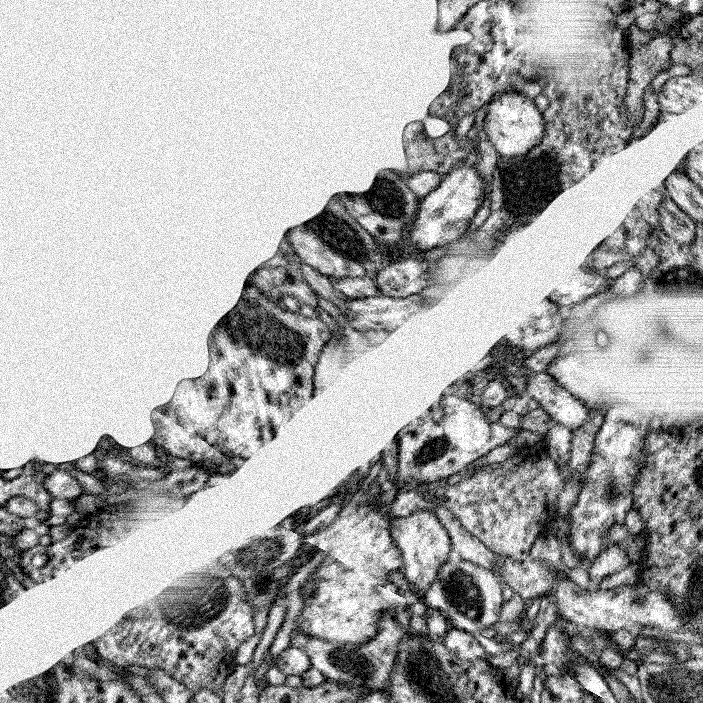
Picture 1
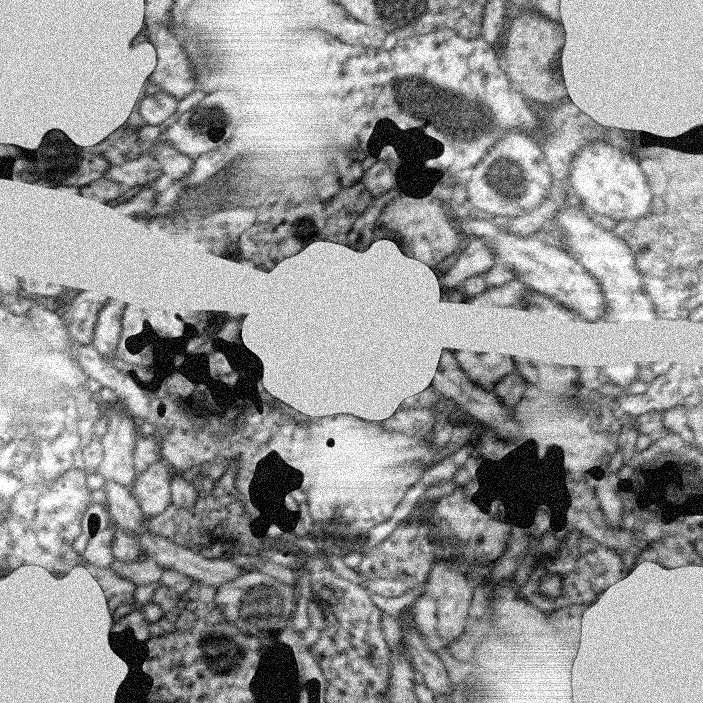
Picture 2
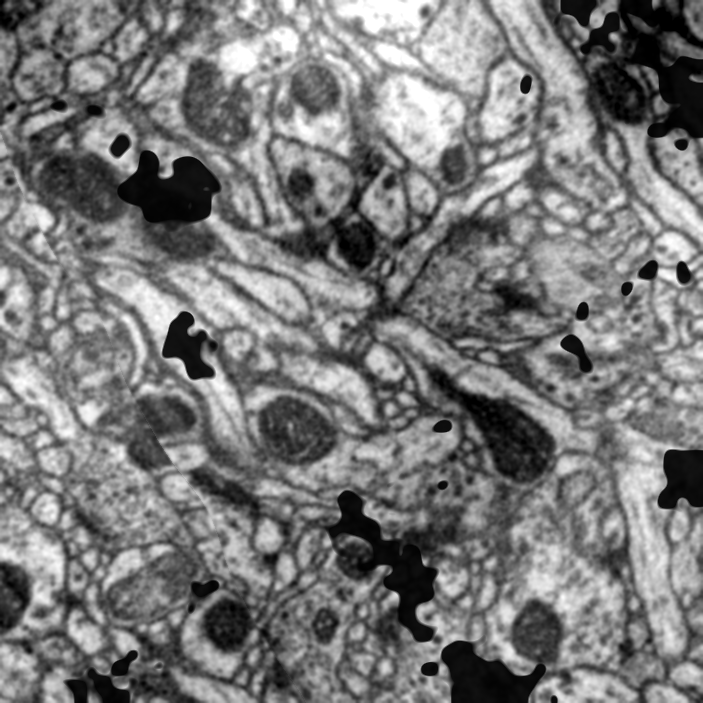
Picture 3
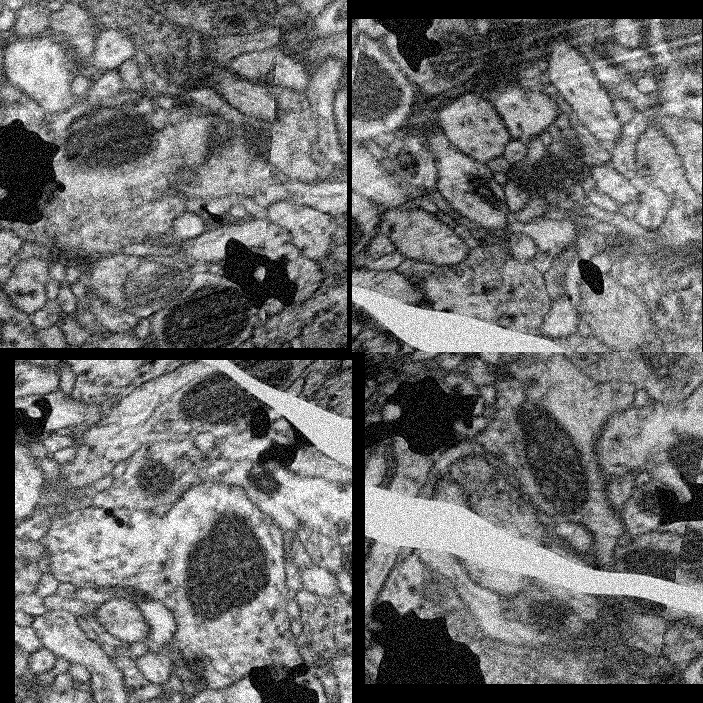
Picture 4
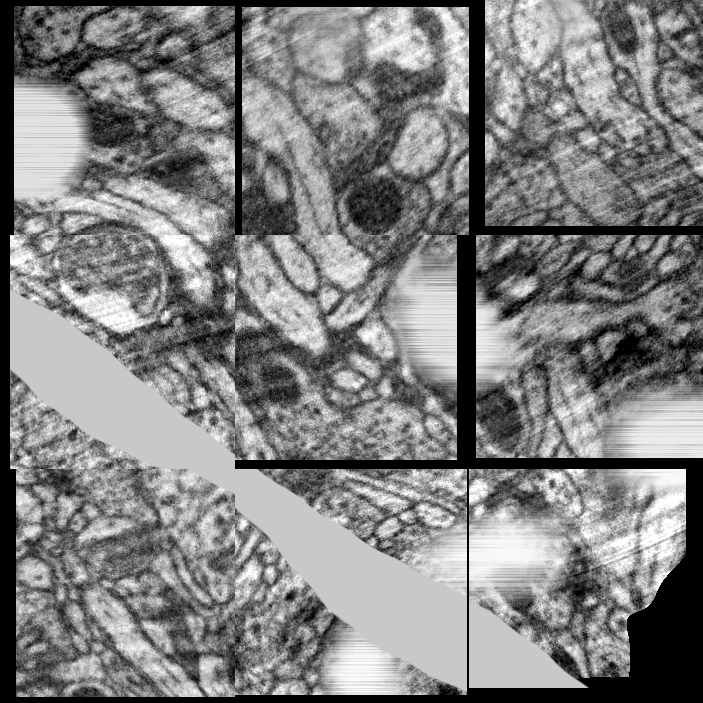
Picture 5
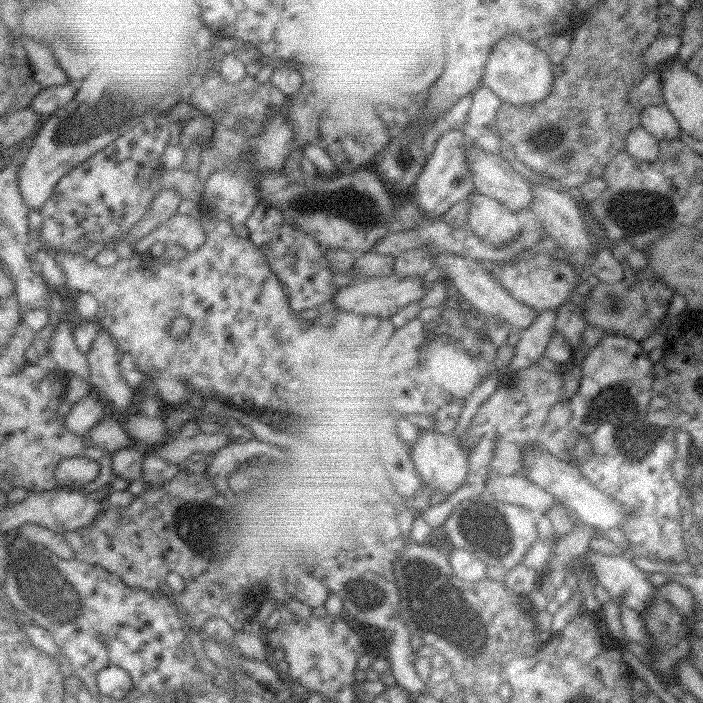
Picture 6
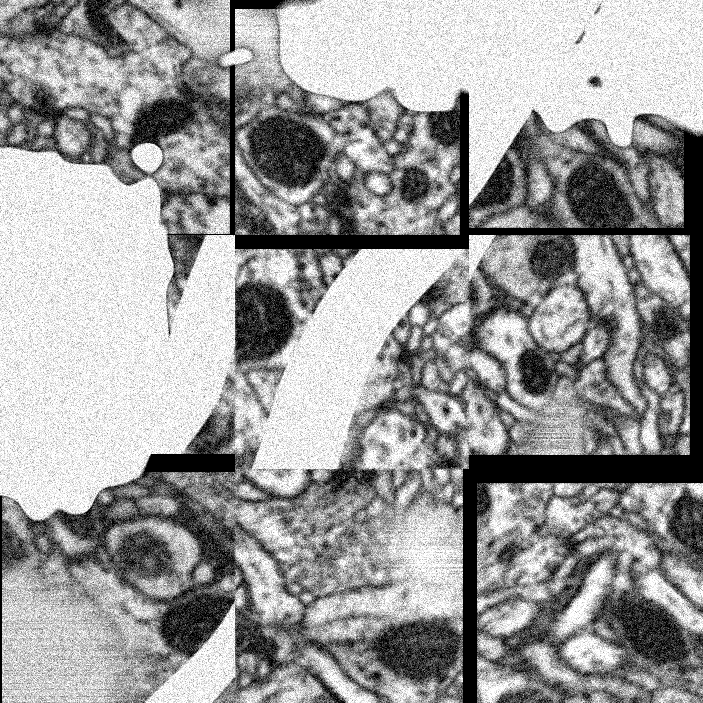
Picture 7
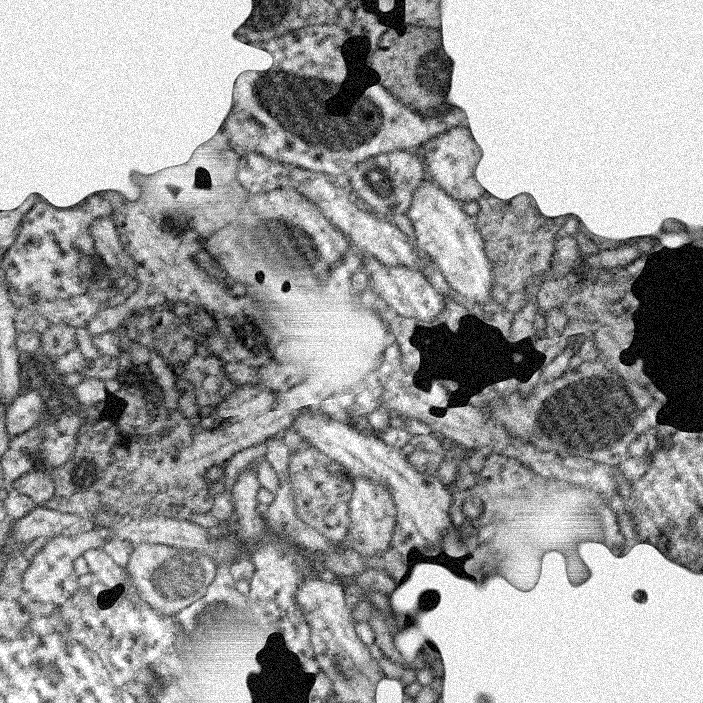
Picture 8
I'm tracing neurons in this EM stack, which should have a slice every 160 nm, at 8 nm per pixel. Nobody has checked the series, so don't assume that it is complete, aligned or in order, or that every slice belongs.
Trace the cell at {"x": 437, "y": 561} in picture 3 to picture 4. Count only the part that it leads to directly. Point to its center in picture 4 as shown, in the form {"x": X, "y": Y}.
{"x": 120, "y": 618}

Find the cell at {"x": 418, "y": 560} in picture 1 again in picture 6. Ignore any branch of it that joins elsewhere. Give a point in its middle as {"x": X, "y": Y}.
{"x": 437, "y": 457}

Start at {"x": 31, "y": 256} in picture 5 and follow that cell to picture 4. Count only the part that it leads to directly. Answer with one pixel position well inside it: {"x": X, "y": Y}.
{"x": 100, "y": 182}

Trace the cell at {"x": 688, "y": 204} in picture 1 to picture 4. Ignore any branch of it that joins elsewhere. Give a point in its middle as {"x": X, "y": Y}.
{"x": 611, "y": 182}

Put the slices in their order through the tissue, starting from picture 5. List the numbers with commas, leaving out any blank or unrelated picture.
5, 3, 7, 4, 8, 2, 6, 1

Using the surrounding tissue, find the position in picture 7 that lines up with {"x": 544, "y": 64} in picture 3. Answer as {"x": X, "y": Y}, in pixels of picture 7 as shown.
{"x": 604, "y": 283}

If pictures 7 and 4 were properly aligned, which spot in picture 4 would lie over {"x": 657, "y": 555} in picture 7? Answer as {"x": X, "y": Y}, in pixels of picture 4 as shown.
{"x": 501, "y": 502}

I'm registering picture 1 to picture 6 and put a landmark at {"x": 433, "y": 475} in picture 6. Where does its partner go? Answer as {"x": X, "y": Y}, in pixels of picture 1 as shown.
{"x": 410, "y": 534}

